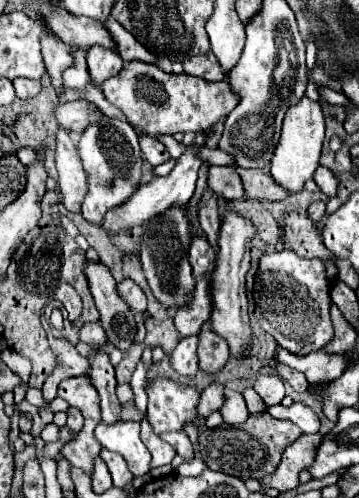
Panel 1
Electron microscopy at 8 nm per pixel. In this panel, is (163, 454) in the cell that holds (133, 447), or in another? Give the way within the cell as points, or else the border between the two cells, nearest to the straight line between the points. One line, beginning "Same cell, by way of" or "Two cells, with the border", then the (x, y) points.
Two cells, with the border (140, 422), (141, 440), (145, 443), (147, 450), (149, 450), (150, 455), (152, 456), (150, 461), (150, 469)

